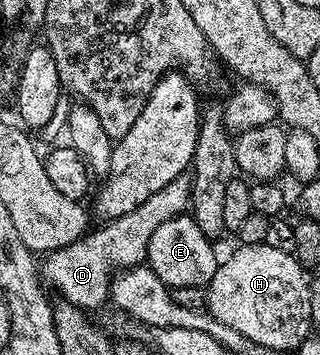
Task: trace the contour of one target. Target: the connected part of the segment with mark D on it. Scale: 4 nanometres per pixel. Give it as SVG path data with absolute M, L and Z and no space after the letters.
M182 173L171 180L155 196L147 196L143 204L131 208L118 218L110 218L104 223L102 230L86 233L85 237L70 246L48 251L44 255L45 263L40 263L39 274L46 283L48 281L67 301L70 307L82 311L93 310L101 306L111 294L111 283L115 275L132 266L142 265L149 257L151 236L159 229L159 224L167 224L167 220L178 218L190 209L193 196L193 180L188 173Z

